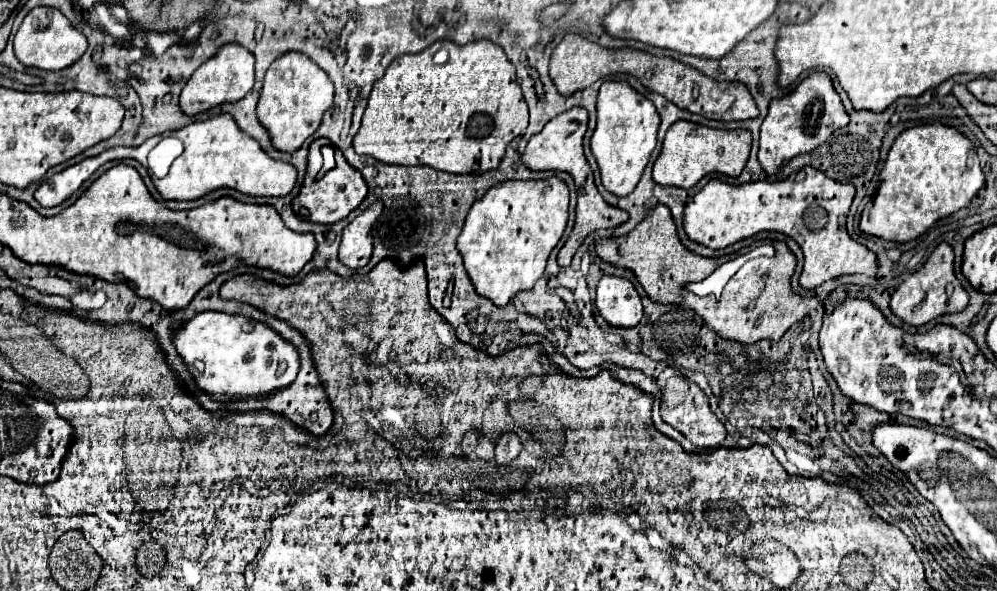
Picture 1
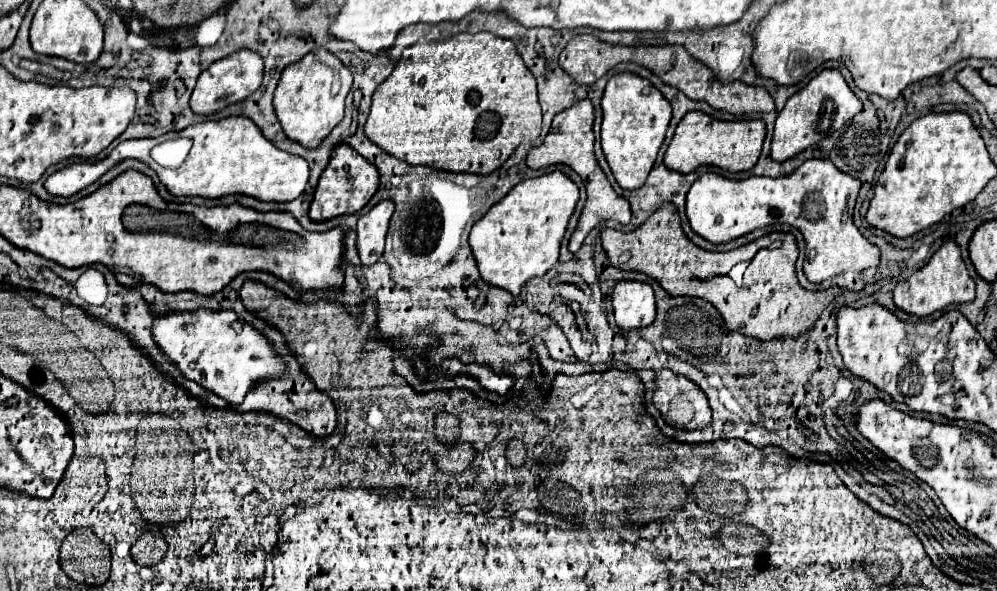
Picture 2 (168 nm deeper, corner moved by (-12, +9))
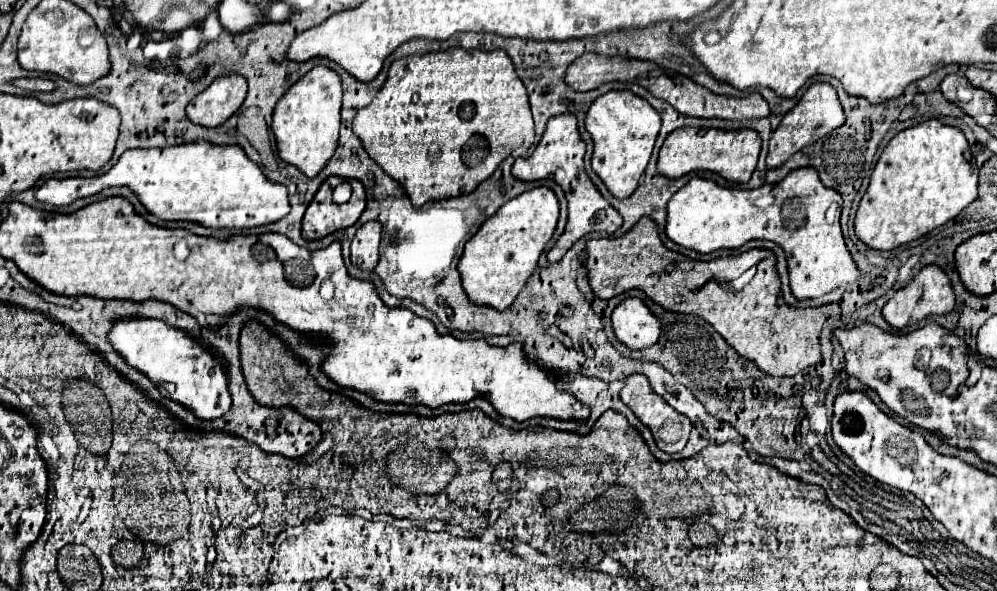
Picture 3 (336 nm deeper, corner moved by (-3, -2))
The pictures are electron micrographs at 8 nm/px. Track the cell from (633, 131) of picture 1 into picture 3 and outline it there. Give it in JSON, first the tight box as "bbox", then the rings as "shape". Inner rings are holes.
{"bbox":[586,91,660,199],"shape":[[[608,91],[590,105],[586,129],[594,141],[592,169],[616,199],[626,199],[636,191],[652,155],[660,125],[658,111],[632,91]]]}

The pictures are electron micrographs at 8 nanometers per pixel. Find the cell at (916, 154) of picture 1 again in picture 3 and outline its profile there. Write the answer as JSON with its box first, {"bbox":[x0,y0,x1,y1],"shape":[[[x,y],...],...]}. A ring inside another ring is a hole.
{"bbox":[856,119,978,249],"shape":[[[928,119],[900,131],[880,155],[856,211],[856,237],[872,249],[896,249],[960,215],[978,197],[978,171],[958,127]]]}

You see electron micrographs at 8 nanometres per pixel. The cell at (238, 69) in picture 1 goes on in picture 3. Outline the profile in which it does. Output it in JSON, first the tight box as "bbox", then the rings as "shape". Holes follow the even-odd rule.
{"bbox":[186,75,248,127],"shape":[[[242,75],[216,77],[186,107],[186,115],[196,125],[216,127],[226,123],[244,103],[248,81]]]}

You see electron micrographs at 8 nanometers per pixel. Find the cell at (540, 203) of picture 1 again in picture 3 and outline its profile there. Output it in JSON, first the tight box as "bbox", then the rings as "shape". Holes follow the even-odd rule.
{"bbox":[458,187,560,311],"shape":[[[536,187],[502,205],[490,219],[486,219],[466,241],[458,263],[462,285],[470,301],[496,307],[498,311],[510,307],[530,275],[536,271],[546,243],[554,235],[558,217],[560,203],[554,191],[548,187]]]}

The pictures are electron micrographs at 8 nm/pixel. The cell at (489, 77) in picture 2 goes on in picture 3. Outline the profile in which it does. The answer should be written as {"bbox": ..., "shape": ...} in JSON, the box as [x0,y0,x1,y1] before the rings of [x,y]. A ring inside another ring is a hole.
{"bbox":[354,47,534,207],"shape":[[[454,47],[394,61],[374,101],[356,113],[354,133],[360,137],[366,153],[392,179],[404,185],[414,207],[420,207],[430,199],[456,197],[462,189],[464,193],[474,191],[514,149],[534,143],[534,121],[526,87],[520,83],[512,59],[504,51]]]}

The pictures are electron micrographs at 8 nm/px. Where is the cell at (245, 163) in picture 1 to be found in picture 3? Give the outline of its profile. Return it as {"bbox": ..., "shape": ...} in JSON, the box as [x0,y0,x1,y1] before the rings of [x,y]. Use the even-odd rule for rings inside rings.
{"bbox":[36,139,290,227],"shape":[[[204,139],[164,149],[130,149],[100,177],[48,179],[36,189],[36,199],[56,207],[96,195],[112,185],[128,185],[144,207],[164,221],[196,221],[206,227],[260,227],[290,213],[288,187],[270,181],[240,145],[214,145]]]}

